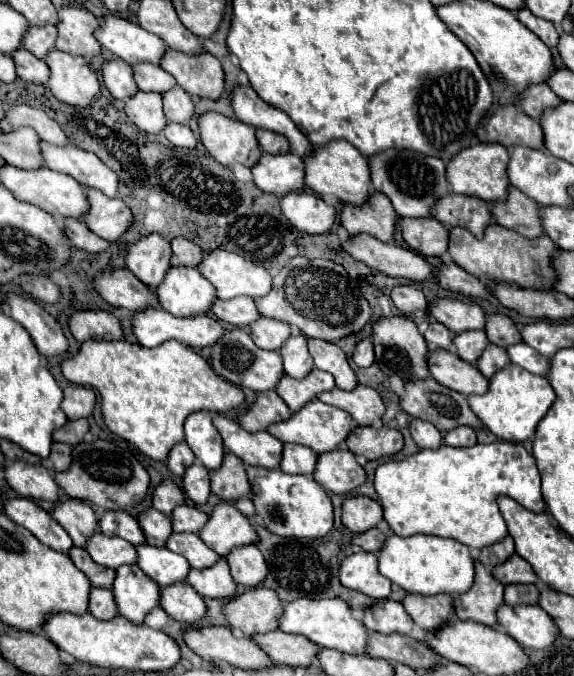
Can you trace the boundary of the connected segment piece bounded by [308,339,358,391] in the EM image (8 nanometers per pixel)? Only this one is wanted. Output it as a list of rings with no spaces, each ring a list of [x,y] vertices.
[[[308,339],[308,351],[314,359],[314,365],[322,371],[328,371],[334,377],[336,387],[348,391],[358,385],[358,379],[352,367],[348,365],[344,351],[338,345],[332,345],[322,339]]]

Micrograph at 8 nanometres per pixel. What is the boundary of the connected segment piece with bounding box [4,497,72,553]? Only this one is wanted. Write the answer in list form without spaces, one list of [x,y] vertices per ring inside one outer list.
[[[10,499],[4,503],[4,513],[20,527],[26,527],[34,537],[38,537],[44,545],[68,553],[72,547],[72,539],[68,533],[52,519],[50,513],[46,513],[42,507],[38,507],[32,499]]]

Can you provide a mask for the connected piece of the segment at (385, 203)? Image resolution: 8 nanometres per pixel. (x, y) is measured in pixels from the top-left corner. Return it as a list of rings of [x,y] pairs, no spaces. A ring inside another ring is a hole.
[[[380,191],[370,193],[364,205],[344,203],[340,213],[340,223],[350,235],[368,233],[384,243],[394,239],[396,219],[398,217],[396,211],[392,209],[392,203]]]

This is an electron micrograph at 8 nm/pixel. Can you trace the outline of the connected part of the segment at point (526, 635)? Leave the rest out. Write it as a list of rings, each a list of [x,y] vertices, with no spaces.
[[[500,605],[496,619],[502,631],[522,647],[546,649],[558,635],[554,621],[538,605]]]

